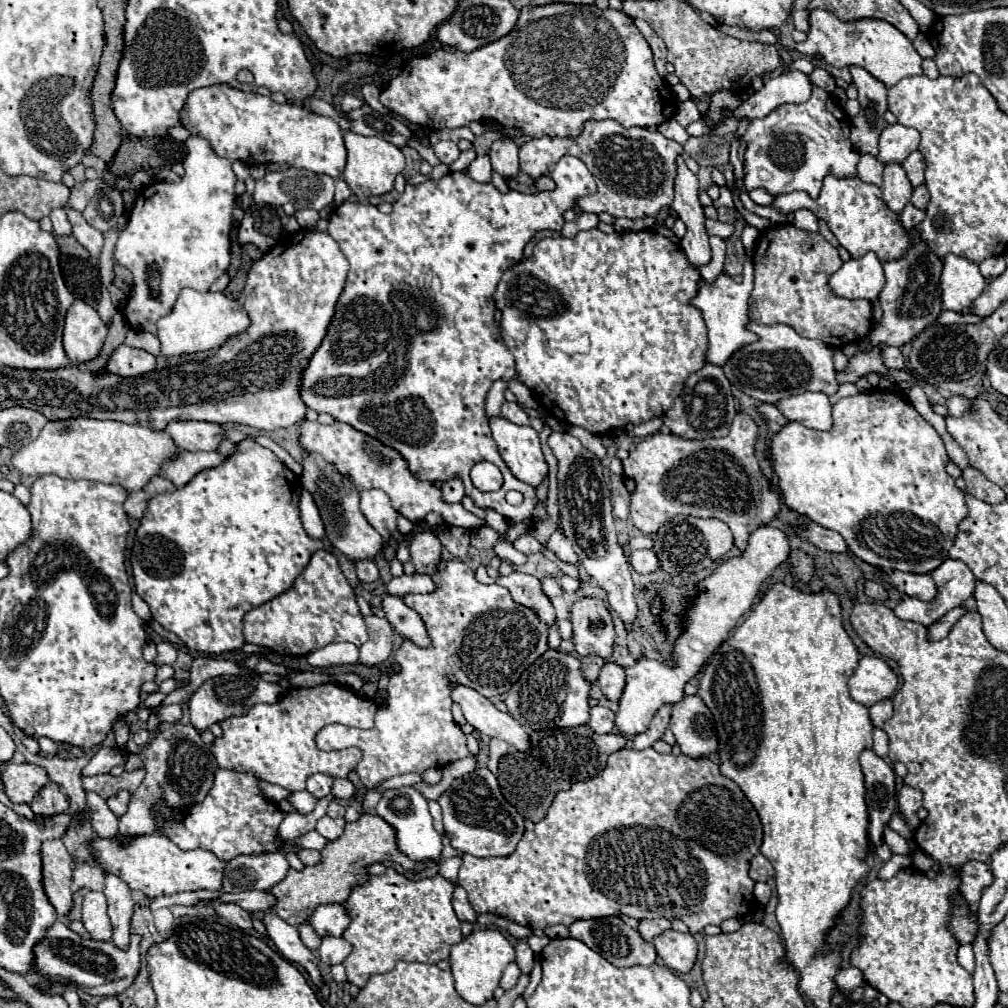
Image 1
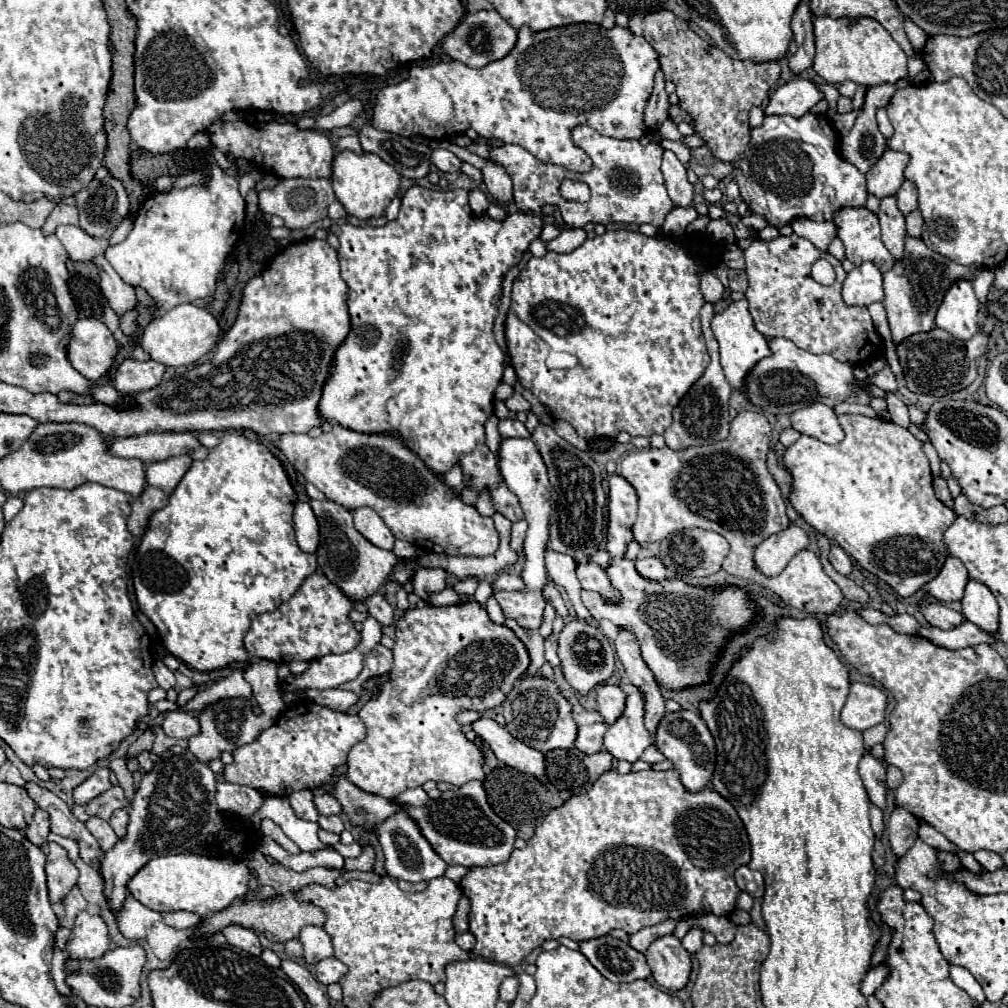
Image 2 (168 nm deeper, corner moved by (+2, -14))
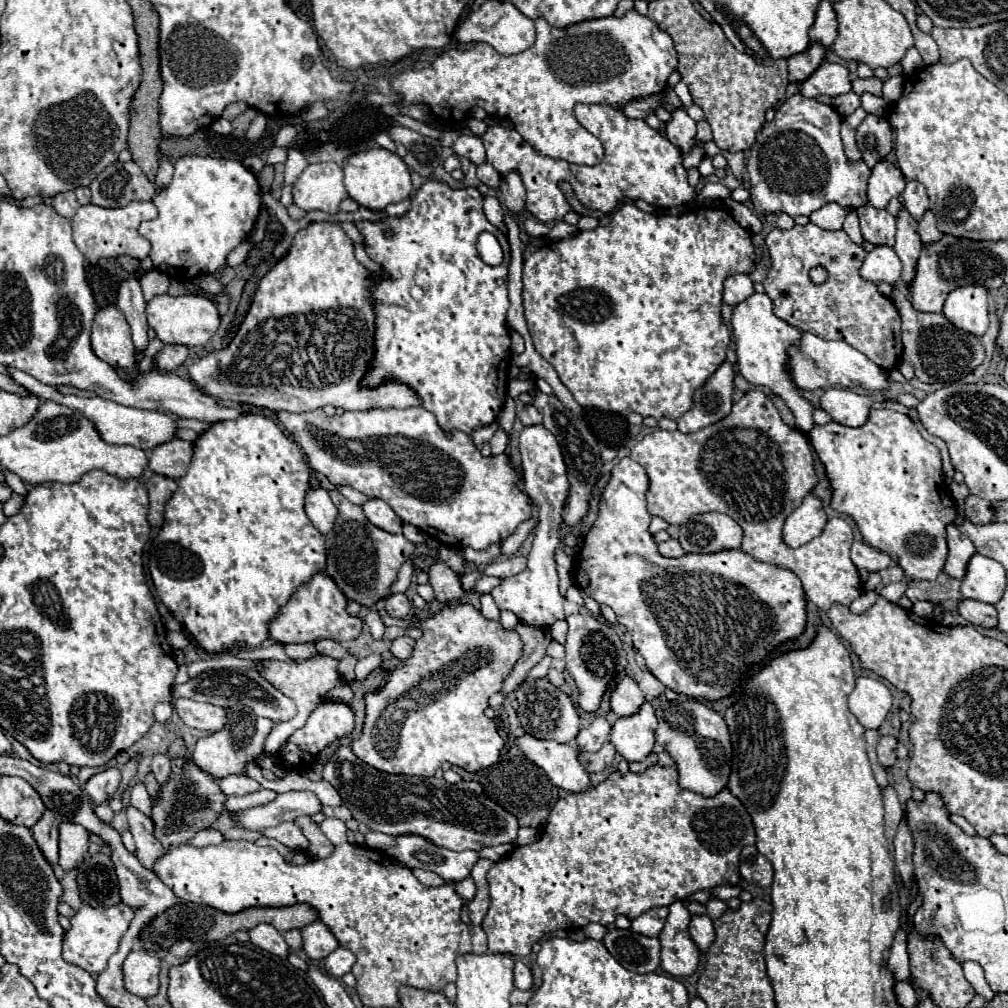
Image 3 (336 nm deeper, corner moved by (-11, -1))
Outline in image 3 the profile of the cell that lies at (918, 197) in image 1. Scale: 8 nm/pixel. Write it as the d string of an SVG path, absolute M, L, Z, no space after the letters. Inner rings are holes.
M926 211L924 217L922 217L922 221L918 223L918 235L920 235L920 239L922 239L924 245L936 243L942 237L942 233L936 229L936 217L934 217L932 211Z

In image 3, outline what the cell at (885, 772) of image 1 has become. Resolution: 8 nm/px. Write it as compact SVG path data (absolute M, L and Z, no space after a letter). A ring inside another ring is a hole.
M882 735L878 741L878 761L882 767L890 767L896 761L896 737L894 735Z

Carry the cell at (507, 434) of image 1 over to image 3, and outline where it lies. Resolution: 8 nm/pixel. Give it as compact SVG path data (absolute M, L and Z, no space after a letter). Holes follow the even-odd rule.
M532 425L532 427L524 427L524 431L520 433L520 453L522 453L522 475L524 475L524 489L526 493L532 497L532 503L536 503L540 507L540 521L536 525L536 533L534 533L534 543L532 549L528 553L528 567L508 579L502 579L502 583L498 587L494 587L492 595L494 601L498 605L500 611L512 611L520 621L524 621L526 625L532 627L540 627L540 629L548 629L554 621L564 619L564 597L558 593L558 573L556 573L556 561L554 561L554 551L560 545L560 525L562 525L562 505L568 497L568 477L566 477L566 465L564 465L564 457L560 451L560 445L556 441L556 437L544 427L544 425Z

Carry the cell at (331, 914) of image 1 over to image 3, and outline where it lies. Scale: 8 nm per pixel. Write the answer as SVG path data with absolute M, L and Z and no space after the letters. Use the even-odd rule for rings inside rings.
M314 921L306 925L300 933L304 941L302 951L306 953L308 959L324 959L338 947L336 937L330 933L330 929L322 921Z

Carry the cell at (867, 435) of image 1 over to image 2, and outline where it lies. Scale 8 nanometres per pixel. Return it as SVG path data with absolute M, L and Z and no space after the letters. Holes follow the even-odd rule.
M845 414L845 416L839 416L839 424L845 432L845 438L835 444L835 446L829 446L829 444L821 444L817 442L817 438L811 438L811 436L799 436L799 440L795 444L791 444L785 454L783 454L783 466L789 470L791 474L791 496L789 496L789 502L793 504L793 508L803 516L803 520L813 526L817 532L821 532L823 536L827 536L829 540L833 540L835 544L839 544L861 568L865 568L867 572L879 576L881 570L883 570L883 580L899 592L899 596L907 598L911 594L915 594L917 590L921 590L925 584L929 584L937 574L939 570L943 568L945 560L947 560L947 544L943 544L943 532L955 522L957 514L947 508L935 494L933 490L933 478L931 478L931 468L929 468L929 460L923 452L923 442L917 440L907 428L891 422L891 420L881 420L881 418L867 418L867 416L857 416L857 414Z

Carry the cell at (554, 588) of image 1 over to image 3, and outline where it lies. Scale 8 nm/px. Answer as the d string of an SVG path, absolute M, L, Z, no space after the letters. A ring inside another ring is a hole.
M556 621L552 627L550 627L550 635L552 635L552 639L554 641L558 641L558 643L566 643L566 631L568 631L568 625L564 623L564 621Z

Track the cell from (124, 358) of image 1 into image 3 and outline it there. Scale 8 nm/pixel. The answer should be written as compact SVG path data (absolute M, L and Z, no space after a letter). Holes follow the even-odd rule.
M164 345L164 349L156 357L156 367L164 371L174 371L186 361L186 357L188 357L186 345Z

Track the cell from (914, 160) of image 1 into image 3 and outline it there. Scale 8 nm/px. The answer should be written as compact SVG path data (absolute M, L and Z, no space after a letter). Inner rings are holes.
M908 181L906 183L906 189L902 193L902 201L904 201L904 207L908 209L908 213L920 221L924 211L928 209L928 195L926 195L926 189L922 183L918 181Z

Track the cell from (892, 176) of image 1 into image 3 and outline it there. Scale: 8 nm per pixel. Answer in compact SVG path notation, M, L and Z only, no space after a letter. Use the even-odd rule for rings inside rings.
M902 209L900 215L896 217L896 243L894 243L894 251L898 253L904 269L902 269L902 277L900 277L900 283L904 287L908 287L916 275L916 261L920 257L920 251L922 251L922 241L918 237L918 223L912 219L912 215Z

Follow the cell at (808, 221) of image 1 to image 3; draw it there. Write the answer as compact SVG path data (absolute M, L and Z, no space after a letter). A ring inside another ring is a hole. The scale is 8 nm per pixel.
M826 203L824 207L820 207L818 211L814 211L810 215L810 221L822 229L838 231L838 229L842 229L844 217L846 217L846 211L838 203Z

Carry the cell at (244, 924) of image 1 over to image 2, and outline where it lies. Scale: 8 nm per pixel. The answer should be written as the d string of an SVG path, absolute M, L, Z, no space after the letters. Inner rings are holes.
M231 924L223 930L223 936L227 938L227 942L231 946L237 946L253 956L259 956L261 954L261 944L259 944L259 938L253 930L249 928L239 928L239 924Z

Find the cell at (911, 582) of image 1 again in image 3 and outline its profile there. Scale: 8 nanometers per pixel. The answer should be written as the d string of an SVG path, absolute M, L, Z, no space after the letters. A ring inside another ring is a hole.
M964 599L958 607L958 613L970 623L970 625L980 625L984 629L996 629L998 623L998 615L996 609L988 603L980 603L980 601L972 601L972 599Z

